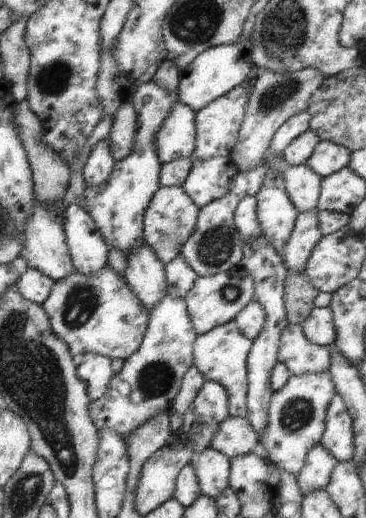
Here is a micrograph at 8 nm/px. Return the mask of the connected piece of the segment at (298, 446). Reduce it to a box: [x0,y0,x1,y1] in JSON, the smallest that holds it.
[259,373,336,476]

